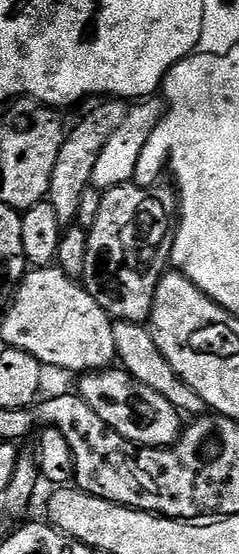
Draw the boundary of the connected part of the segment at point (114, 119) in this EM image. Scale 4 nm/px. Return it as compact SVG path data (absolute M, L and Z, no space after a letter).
M94 97L83 102L84 110L80 118L67 130L62 151L58 151L58 159L54 163L54 175L50 175L50 187L46 200L54 207L61 226L68 227L77 220L82 193L90 188L94 166L98 164L98 155L102 155L102 147L110 143L110 135L118 131L126 112L126 105L120 99Z

